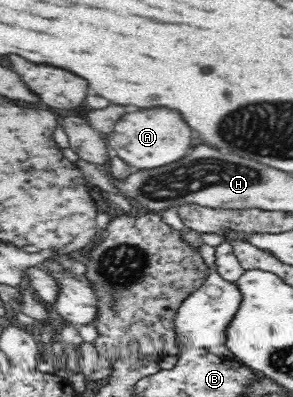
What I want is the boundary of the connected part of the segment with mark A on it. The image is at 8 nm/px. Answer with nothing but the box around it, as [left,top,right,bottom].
[107,109,192,171]

